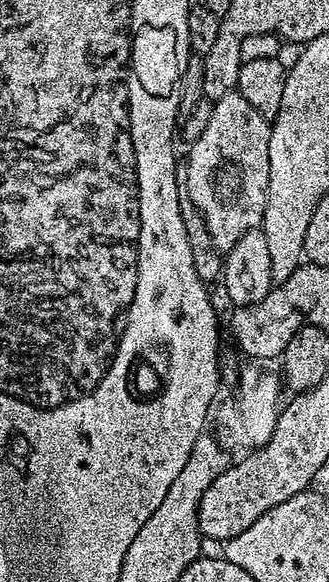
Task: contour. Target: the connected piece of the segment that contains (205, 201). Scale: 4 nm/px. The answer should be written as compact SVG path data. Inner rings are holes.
M232 92L224 95L218 101L214 102L212 107L212 119L208 119L208 127L204 127L200 139L196 139L190 146L190 158L186 161L186 177L184 173L184 193L188 198L189 204L195 205L200 211L200 215L204 219L204 223L208 227L208 235L212 235L212 243L219 251L227 251L236 243L236 239L240 239L240 235L244 235L244 231L259 228L262 224L262 216L264 215L264 207L266 206L266 196L268 195L268 139L270 138L271 122L264 115L260 115L260 111L256 111L256 107L252 107L252 103L248 103L248 99L244 99L244 95L238 92Z

